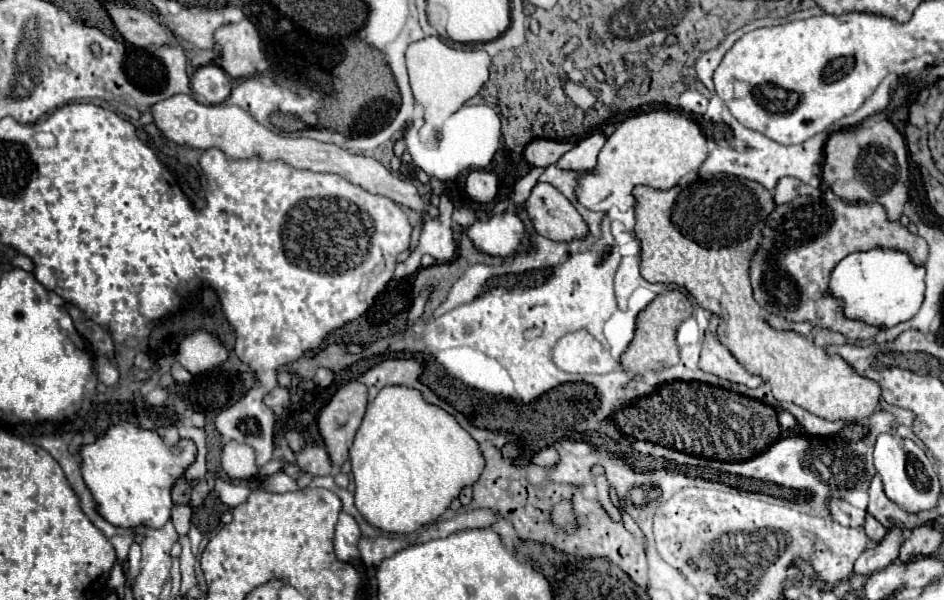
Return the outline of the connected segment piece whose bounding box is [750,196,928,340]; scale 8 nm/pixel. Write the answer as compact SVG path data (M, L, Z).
M800 196L790 204L778 206L766 220L762 244L750 266L754 298L766 314L784 316L792 322L808 320L812 326L838 330L852 340L870 340L880 328L844 318L840 302L828 294L828 278L840 258L856 250L874 250L876 246L904 250L916 266L924 266L928 260L926 240L910 234L900 222L890 222L880 204L854 204L840 198L826 202L822 198L812 200L810 196Z

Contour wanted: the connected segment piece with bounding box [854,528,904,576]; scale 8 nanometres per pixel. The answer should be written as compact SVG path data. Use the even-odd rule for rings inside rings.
M890 528L878 544L864 550L864 554L858 558L858 562L854 566L854 572L860 576L868 576L876 570L890 566L898 558L898 548L902 544L902 536L904 536L904 530Z

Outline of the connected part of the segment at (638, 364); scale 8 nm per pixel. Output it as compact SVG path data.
M664 292L656 296L636 318L636 332L630 346L620 356L622 368L634 374L642 374L646 370L658 370L664 366L674 366L678 362L678 346L676 346L676 330L678 326L692 314L692 304L682 292Z

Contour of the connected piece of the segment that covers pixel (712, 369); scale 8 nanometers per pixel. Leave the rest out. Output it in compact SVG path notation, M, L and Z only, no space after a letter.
M712 330L706 332L706 340L702 344L702 354L700 354L700 370L716 374L724 380L744 384L748 388L758 388L762 384L760 376L750 374L716 338Z

